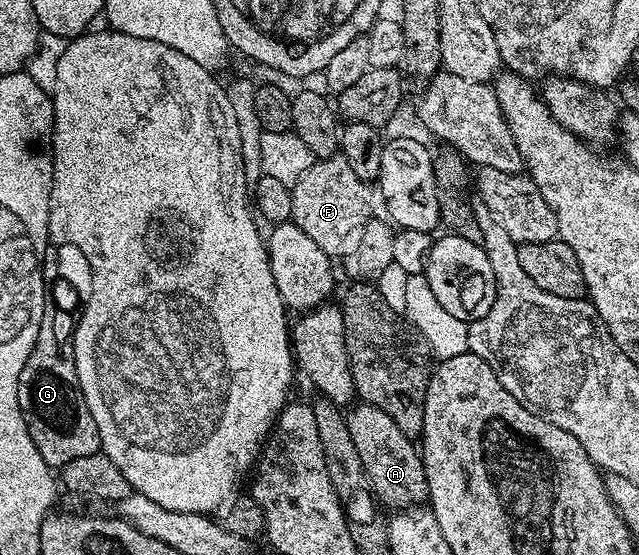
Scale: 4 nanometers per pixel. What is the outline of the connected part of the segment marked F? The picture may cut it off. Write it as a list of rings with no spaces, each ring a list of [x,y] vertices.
[[[341,154],[317,160],[292,188],[290,218],[296,226],[304,229],[304,233],[308,233],[308,237],[312,237],[312,241],[316,241],[316,245],[320,245],[320,249],[324,249],[326,255],[347,255],[352,253],[364,234],[364,225],[372,218],[370,187],[367,180],[352,173],[352,165],[348,165]]]

